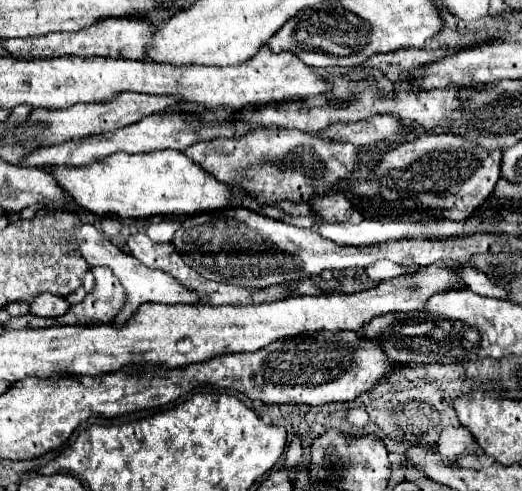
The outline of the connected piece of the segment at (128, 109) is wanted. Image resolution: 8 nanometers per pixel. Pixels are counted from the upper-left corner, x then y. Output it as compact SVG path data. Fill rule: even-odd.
M122 91L118 93L114 99L110 101L102 101L102 103L76 103L72 107L66 109L44 109L44 107L36 107L28 119L32 121L44 121L50 123L50 129L44 131L44 135L40 139L36 139L36 145L56 145L62 141L70 141L76 137L88 137L94 133L104 133L104 131L112 131L112 129L120 129L120 127L128 127L132 123L138 123L140 119L166 111L174 105L182 105L184 101L172 95L144 95L144 93L132 93L132 91Z

